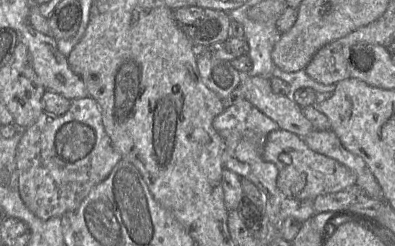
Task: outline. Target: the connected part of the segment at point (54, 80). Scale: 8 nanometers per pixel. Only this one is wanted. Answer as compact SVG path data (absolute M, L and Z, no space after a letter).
M30 24L23 26L18 35L19 41L27 46L31 65L46 90L69 100L88 96L84 82L72 71L51 35L37 31Z

